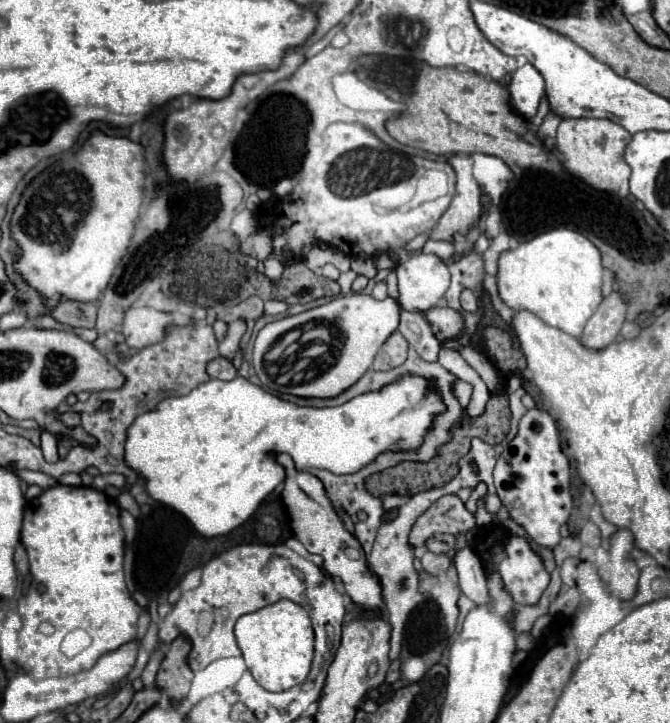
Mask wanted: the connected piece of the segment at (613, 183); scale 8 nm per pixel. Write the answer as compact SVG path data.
M561 119L557 129L557 151L561 153L563 165L577 177L581 177L587 185L593 185L601 191L621 193L621 197L629 195L629 175L631 167L623 161L625 147L631 141L631 133L623 129L619 123L609 119Z

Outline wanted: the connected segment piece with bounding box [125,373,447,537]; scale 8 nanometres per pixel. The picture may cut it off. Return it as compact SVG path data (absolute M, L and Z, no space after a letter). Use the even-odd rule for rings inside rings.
M411 373L387 383L379 391L361 393L337 407L301 407L271 395L241 375L231 381L209 379L191 389L189 395L163 399L157 409L147 411L133 421L125 443L125 463L133 467L139 477L149 477L145 487L153 499L183 513L201 535L217 537L227 535L245 523L261 501L285 481L285 467L275 461L275 455L291 455L297 471L315 467L335 475L357 473L385 451L417 451L423 445L433 419L445 413L445 409L443 395L435 383L423 375Z

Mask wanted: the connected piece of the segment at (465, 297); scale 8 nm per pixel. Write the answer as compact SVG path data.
M463 289L463 293L461 293L461 307L463 307L465 311L477 311L479 301L477 301L475 291L471 291L471 289Z

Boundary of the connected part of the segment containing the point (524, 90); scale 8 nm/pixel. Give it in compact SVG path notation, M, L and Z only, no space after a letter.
M525 63L513 73L509 93L513 109L521 113L525 119L533 119L543 97L547 99L545 81L531 63Z

